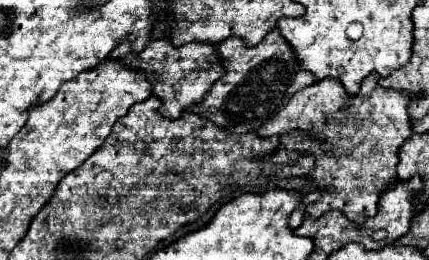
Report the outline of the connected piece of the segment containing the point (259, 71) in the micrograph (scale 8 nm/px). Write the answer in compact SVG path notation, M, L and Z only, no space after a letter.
M278 29L268 33L254 47L246 47L238 37L230 37L218 45L218 59L224 67L224 75L210 87L208 95L204 95L200 103L194 103L184 111L212 119L212 123L228 131L228 135L258 131L264 123L268 123L268 119L272 119L272 115L280 111L280 107L290 101L294 93L314 83L312 75L300 69L292 49Z

